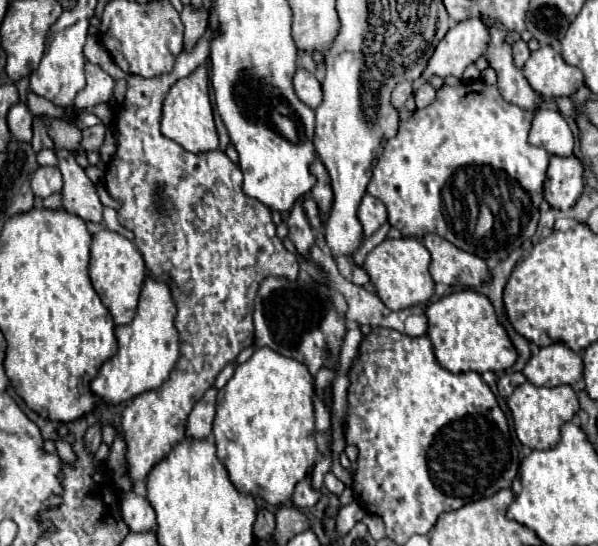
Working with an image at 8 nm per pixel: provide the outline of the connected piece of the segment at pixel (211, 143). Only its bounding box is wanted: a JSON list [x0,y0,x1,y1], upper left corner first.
[162,67,218,155]

